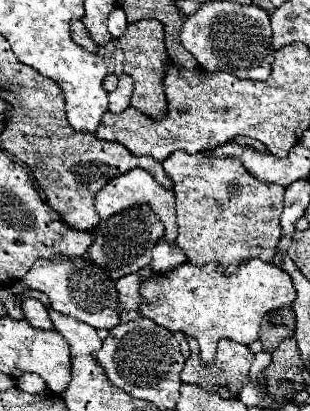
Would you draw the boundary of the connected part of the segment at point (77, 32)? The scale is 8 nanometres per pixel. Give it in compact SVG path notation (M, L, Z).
M81 19L73 21L73 25L71 25L71 37L73 37L73 41L75 41L77 45L81 45L83 49L93 51L93 53L99 51L99 47L93 45L93 39L89 39L89 33L85 33L85 25L81 25Z

